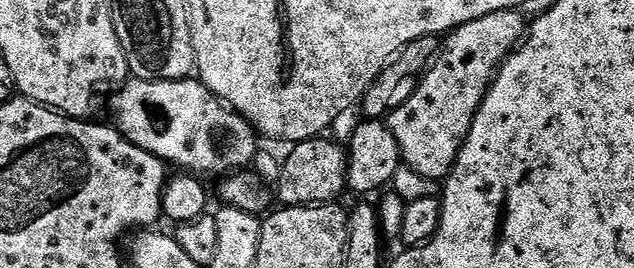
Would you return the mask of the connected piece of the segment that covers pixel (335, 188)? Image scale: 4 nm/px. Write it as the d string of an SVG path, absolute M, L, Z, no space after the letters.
M327 139L302 140L288 151L291 153L287 157L282 157L277 181L277 200L280 205L301 208L305 204L330 204L340 199L343 188L345 192L348 187L348 149Z

